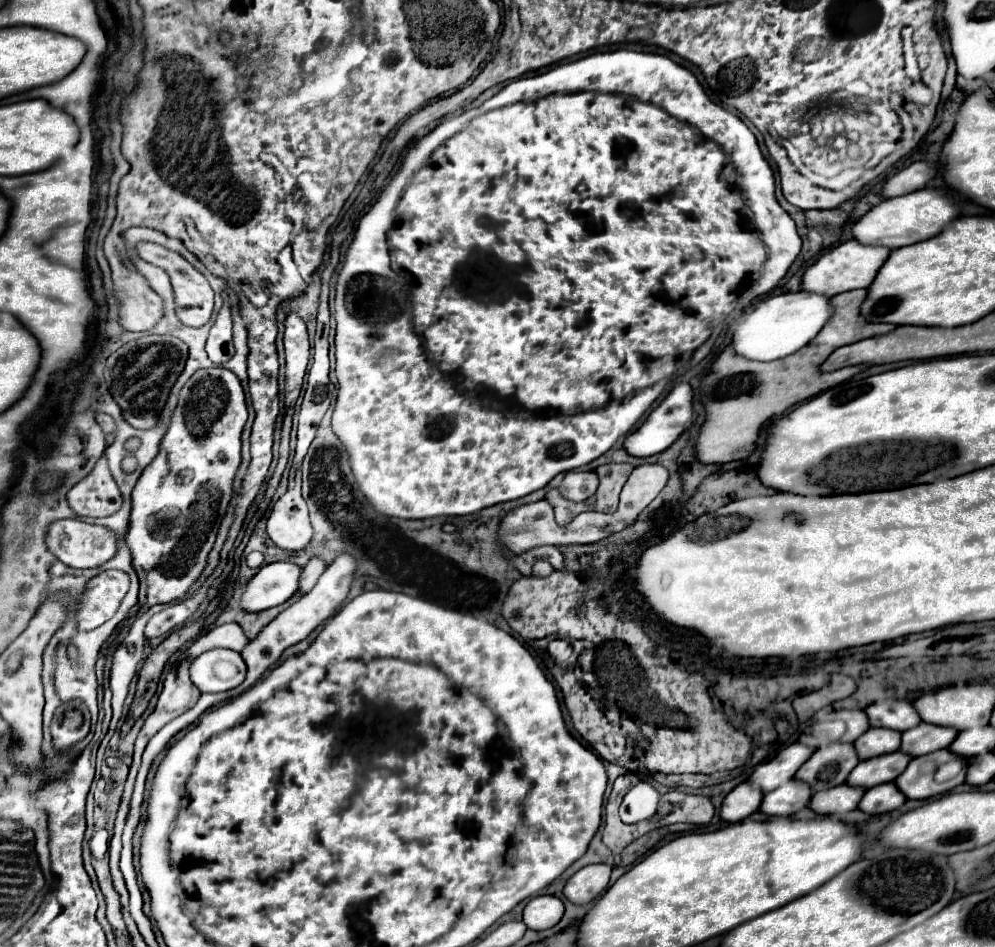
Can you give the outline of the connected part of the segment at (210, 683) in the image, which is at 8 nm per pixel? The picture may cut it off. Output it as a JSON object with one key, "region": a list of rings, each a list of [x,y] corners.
{"region":[[[209,650],[193,660],[191,680],[201,692],[227,692],[245,680],[247,666],[239,652]]]}

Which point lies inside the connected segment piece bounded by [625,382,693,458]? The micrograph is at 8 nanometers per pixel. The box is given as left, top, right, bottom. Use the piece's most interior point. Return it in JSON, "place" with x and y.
{"place":[667,422]}

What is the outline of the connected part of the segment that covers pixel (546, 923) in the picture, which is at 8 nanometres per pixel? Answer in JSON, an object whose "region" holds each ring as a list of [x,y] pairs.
{"region":[[[555,896],[531,898],[523,910],[523,924],[529,930],[553,928],[563,916],[563,902]]]}

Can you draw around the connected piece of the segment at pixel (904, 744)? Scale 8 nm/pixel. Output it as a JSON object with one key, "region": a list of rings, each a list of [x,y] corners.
{"region":[[[921,722],[919,726],[902,733],[901,750],[915,758],[919,754],[929,754],[941,748],[949,748],[955,736],[957,730],[951,726],[935,726]]]}

